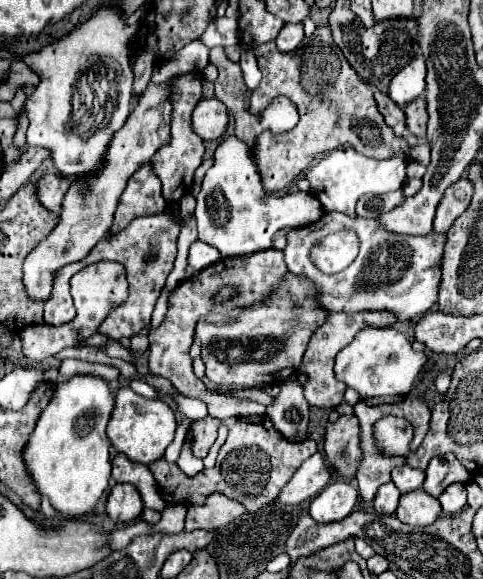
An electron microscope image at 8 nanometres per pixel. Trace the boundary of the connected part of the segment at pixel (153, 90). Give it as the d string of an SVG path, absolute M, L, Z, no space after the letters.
M175 78L161 82L161 84L149 84L149 88L139 98L135 110L129 114L125 126L119 132L115 132L111 146L107 150L107 156L105 156L105 166L97 174L93 174L89 180L71 184L63 200L59 224L25 258L23 284L25 284L29 298L39 300L39 302L47 300L51 296L57 270L71 262L83 260L95 248L95 244L109 234L119 196L123 194L129 176L139 168L139 164L143 164L145 160L151 160L159 148L169 144L171 110L173 110L171 106L173 80Z

